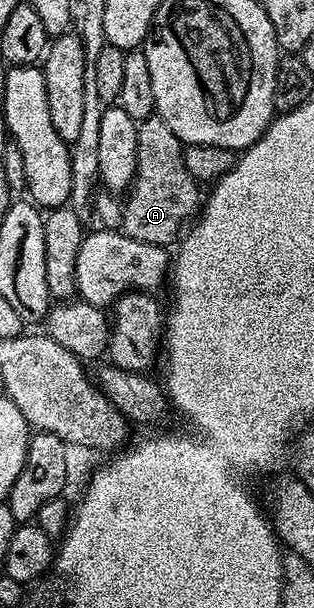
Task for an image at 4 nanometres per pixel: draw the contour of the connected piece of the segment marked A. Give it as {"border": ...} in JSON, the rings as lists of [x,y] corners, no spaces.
{"border":[[[158,114],[138,121],[137,166],[135,180],[122,201],[121,230],[137,242],[153,242],[171,246],[182,237],[185,229],[201,211],[200,181],[185,170],[184,143],[165,126]]]}

